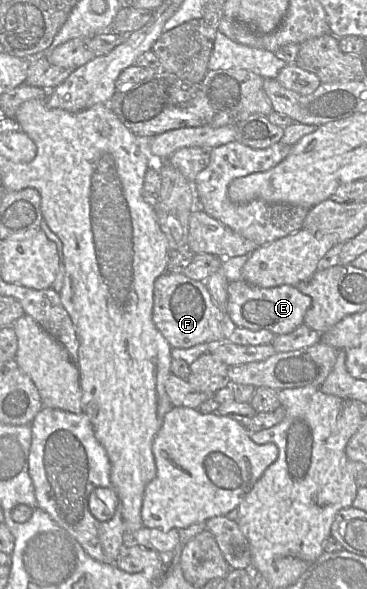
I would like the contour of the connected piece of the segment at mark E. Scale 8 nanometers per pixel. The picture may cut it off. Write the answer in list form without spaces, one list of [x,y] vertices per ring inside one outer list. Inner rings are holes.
[[[243,279],[229,282],[225,314],[236,327],[258,331],[266,329],[275,335],[291,333],[303,324],[306,311],[311,306],[311,298],[291,285],[261,288]]]

